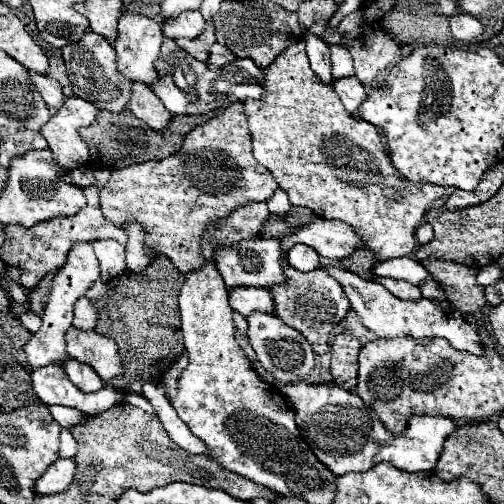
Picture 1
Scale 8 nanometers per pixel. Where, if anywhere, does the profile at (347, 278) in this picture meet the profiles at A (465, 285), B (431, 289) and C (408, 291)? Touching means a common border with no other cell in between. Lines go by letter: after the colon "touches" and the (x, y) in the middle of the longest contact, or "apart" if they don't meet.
A: touches (455, 309)
B: touches (436, 300)
C: touches (393, 293)

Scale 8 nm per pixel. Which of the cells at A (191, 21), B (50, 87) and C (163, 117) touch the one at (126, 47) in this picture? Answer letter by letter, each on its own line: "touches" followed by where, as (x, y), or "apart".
A: touches (162, 30)
B: apart
C: touches (142, 83)

